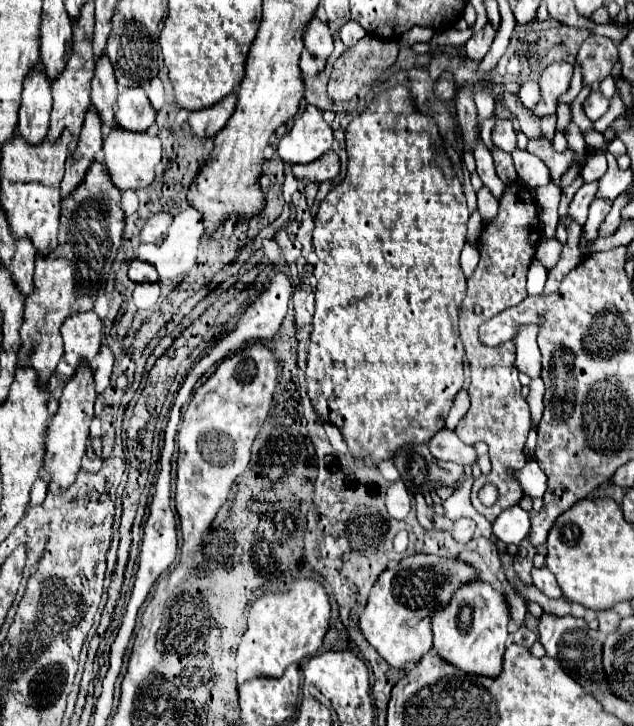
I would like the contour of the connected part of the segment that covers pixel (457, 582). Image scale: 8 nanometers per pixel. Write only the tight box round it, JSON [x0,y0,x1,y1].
[359,553,479,667]

